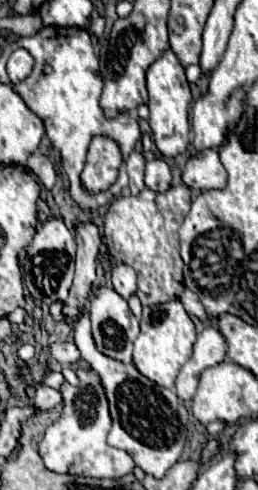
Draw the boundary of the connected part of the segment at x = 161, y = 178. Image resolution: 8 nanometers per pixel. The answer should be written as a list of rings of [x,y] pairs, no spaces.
[[[156,158],[156,160],[150,160],[150,162],[146,162],[146,186],[150,188],[150,190],[154,190],[154,192],[164,192],[164,190],[168,190],[170,188],[170,184],[172,184],[172,170],[170,170],[170,166],[164,162],[164,160],[160,160],[160,158]]]

